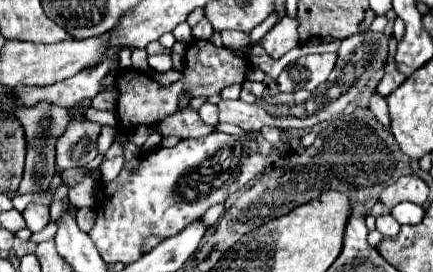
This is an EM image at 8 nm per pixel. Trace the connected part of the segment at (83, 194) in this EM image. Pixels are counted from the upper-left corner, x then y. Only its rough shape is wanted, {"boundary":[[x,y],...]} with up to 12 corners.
{"boundary":[[86,177],[70,189],[68,199],[76,209],[92,207],[96,181]]}

